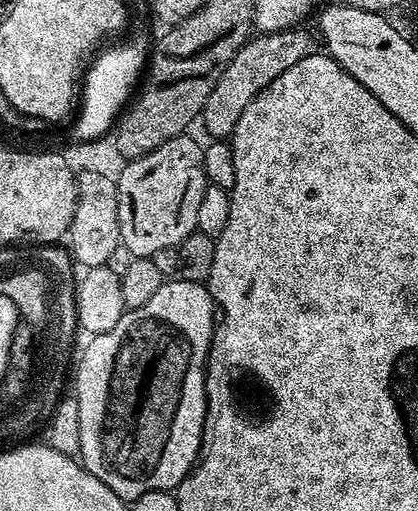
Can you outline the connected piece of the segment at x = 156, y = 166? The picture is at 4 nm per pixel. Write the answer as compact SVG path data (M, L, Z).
M188 136L166 139L166 143L154 147L154 151L131 158L120 177L116 179L120 244L130 247L133 257L152 257L154 251L163 251L166 247L178 247L191 233L197 232L198 206L206 184L204 150L201 142L198 143Z

